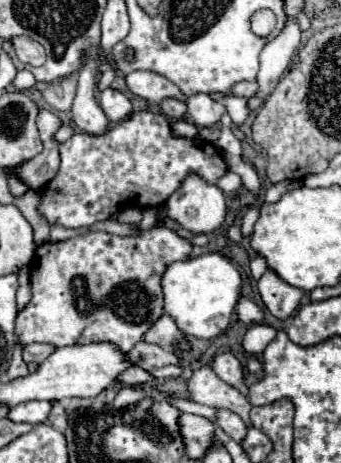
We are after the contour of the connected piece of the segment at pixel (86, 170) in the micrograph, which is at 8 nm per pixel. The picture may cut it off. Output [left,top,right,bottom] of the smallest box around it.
[39,111,229,227]

